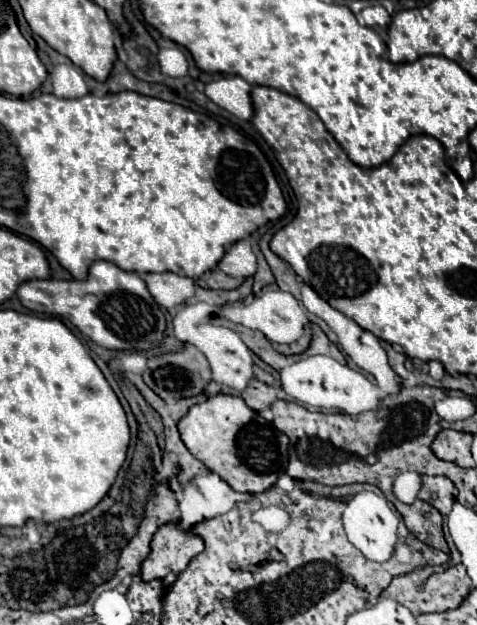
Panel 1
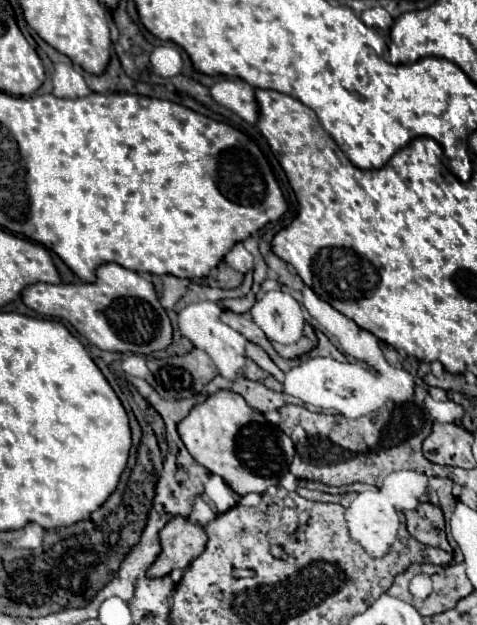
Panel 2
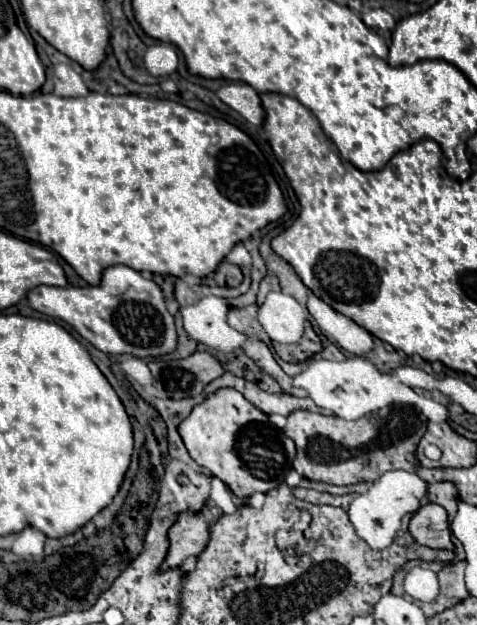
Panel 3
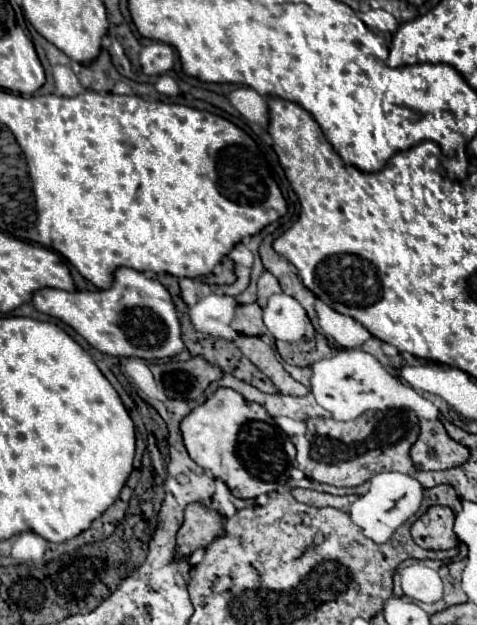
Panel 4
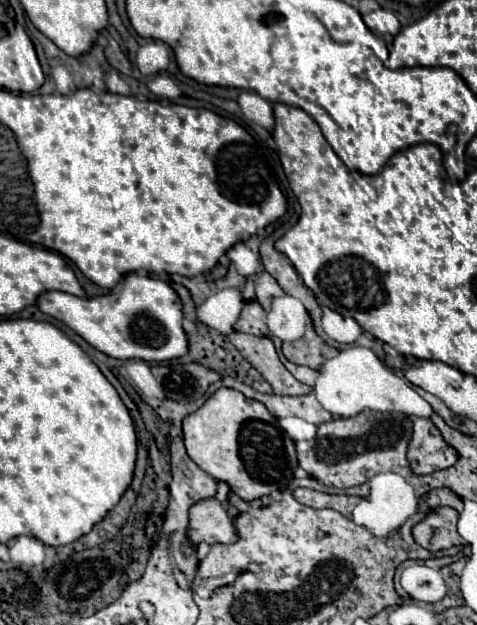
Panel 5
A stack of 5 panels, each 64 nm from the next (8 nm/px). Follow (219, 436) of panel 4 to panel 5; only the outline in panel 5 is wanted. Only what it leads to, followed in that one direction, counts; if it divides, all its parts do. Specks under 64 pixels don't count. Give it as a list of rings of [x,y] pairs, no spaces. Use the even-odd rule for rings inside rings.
[[[220,388],[216,390],[196,412],[188,414],[184,418],[184,444],[188,450],[188,456],[212,478],[226,482],[234,494],[238,494],[242,500],[256,500],[262,496],[268,496],[274,490],[286,488],[288,480],[292,478],[292,470],[298,466],[294,440],[286,436],[286,432],[280,430],[278,420],[268,412],[268,408],[262,402],[248,400],[238,390]]]

